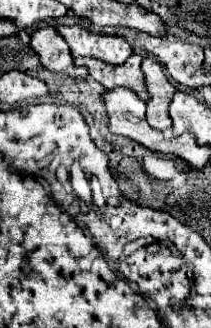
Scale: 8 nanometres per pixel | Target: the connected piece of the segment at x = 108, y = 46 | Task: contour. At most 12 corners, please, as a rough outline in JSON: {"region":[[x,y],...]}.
{"region":[[59,25],[73,57],[121,65],[133,53],[121,37]]}

